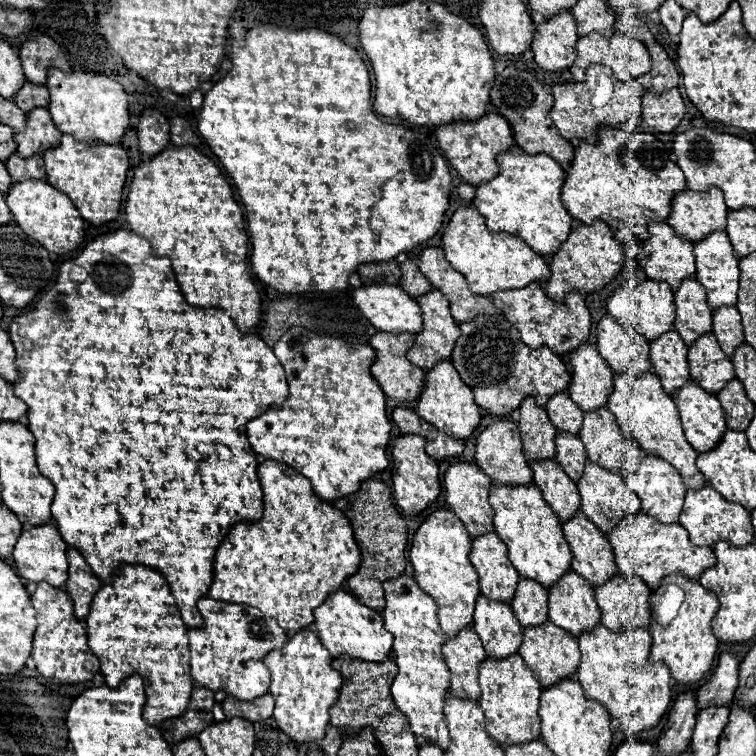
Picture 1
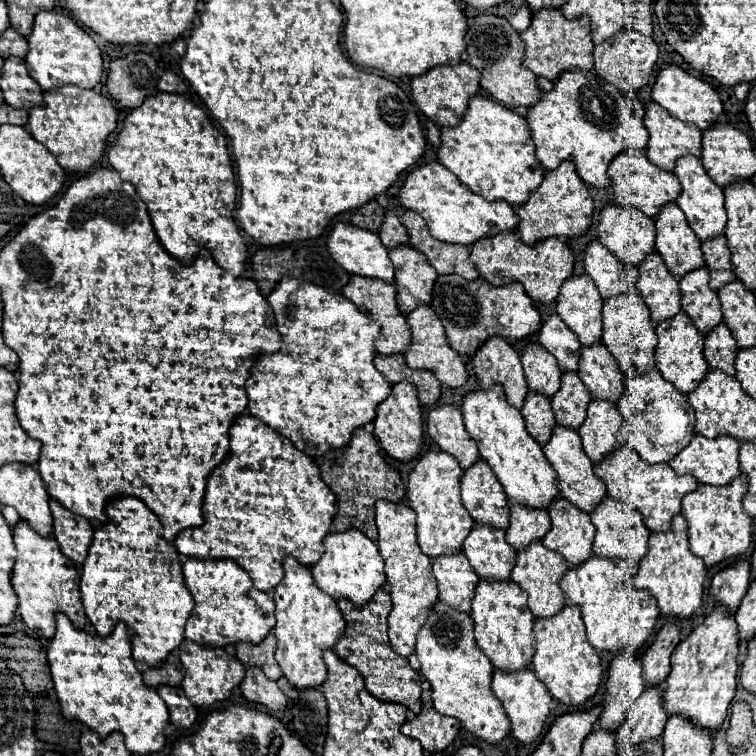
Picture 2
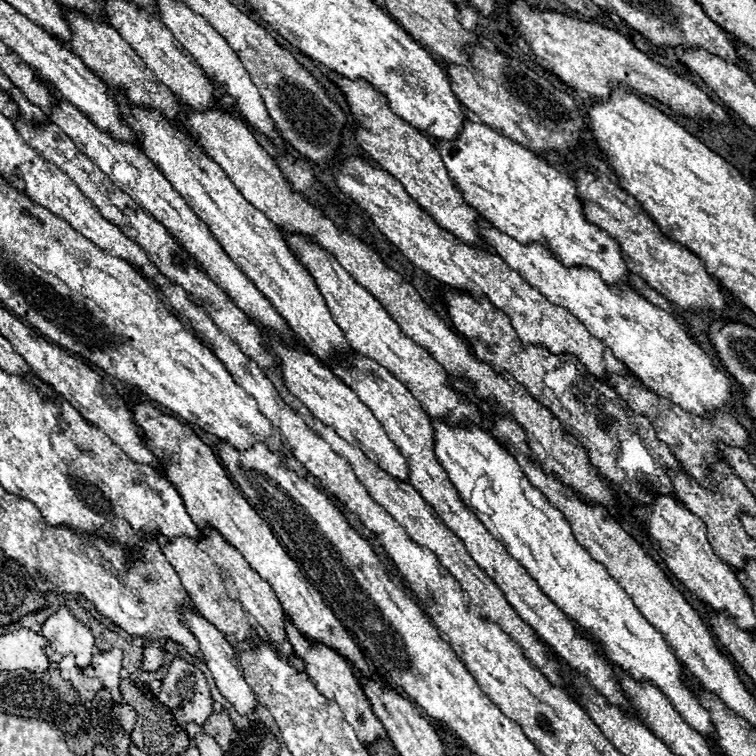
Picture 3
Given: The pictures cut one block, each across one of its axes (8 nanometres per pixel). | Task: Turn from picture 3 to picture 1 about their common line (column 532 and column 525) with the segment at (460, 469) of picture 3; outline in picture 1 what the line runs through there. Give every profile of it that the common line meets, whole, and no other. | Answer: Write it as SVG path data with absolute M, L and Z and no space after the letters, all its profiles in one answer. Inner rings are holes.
M492 486L490 504L494 508L494 530L506 544L510 562L518 570L520 578L538 582L544 588L552 588L572 568L572 552L562 534L562 524L550 506L544 504L542 492L530 486Z

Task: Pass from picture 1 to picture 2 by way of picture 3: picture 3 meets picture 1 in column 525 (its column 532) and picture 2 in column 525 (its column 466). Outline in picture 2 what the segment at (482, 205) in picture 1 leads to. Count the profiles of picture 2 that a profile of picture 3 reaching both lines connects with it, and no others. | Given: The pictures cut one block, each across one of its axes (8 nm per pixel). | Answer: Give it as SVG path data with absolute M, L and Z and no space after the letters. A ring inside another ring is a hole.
M474 96L468 112L454 128L442 128L442 146L438 162L458 176L472 192L486 200L506 200L510 206L522 206L530 192L544 180L544 166L536 160L532 132L528 122L502 104Z

